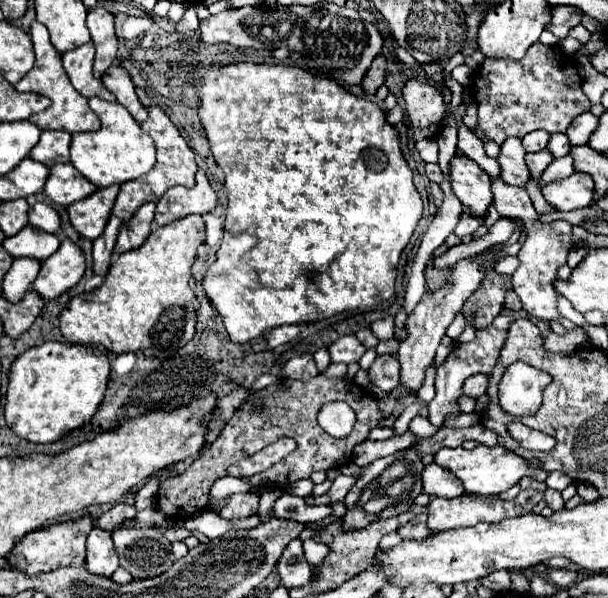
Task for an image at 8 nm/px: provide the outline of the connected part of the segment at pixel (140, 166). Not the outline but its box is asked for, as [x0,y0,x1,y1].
[70,97,156,187]

